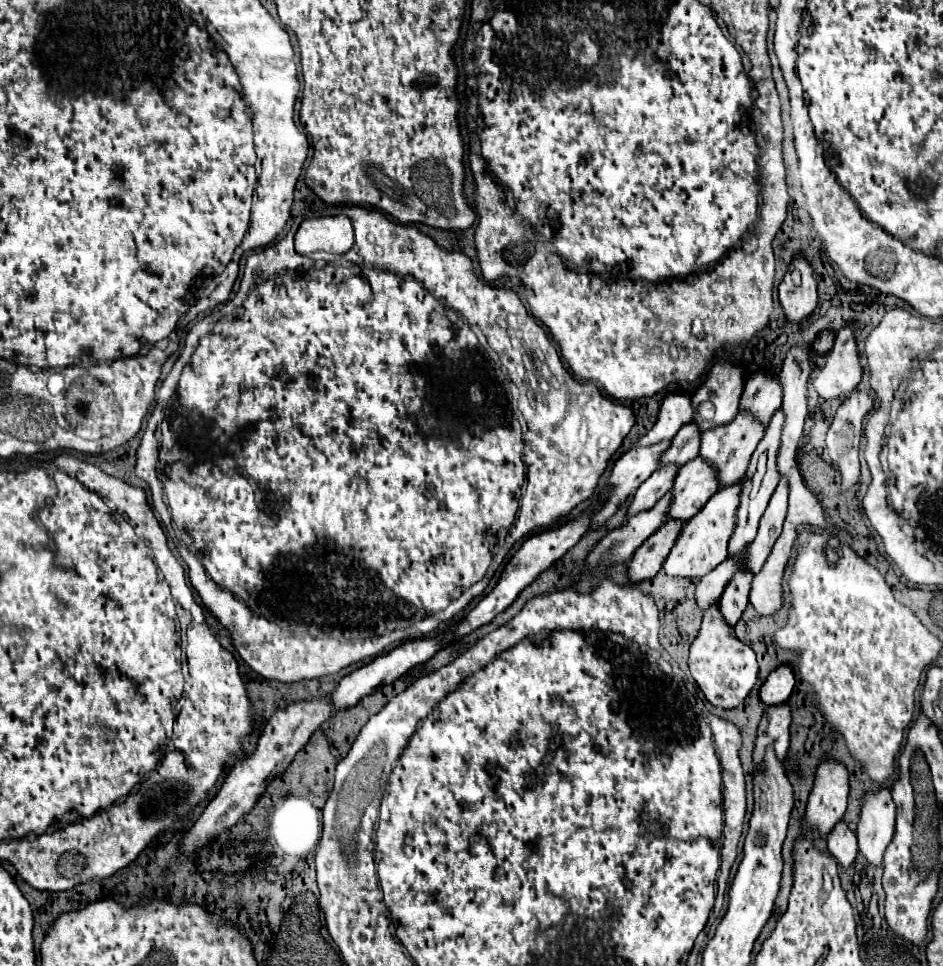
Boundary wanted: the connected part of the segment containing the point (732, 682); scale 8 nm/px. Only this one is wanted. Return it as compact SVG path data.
M712 605L704 613L702 629L690 647L688 665L704 697L714 707L722 707L722 709L734 709L742 705L758 679L758 665L756 665L754 651L736 639L734 631L724 623L718 605Z

